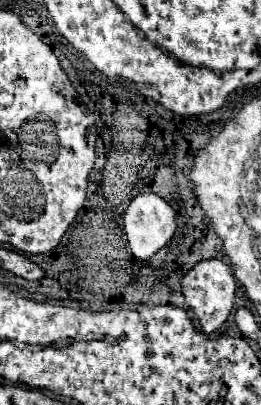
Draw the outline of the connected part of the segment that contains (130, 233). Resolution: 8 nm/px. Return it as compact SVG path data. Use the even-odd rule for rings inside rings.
M140 193L136 195L126 211L122 213L122 231L126 235L126 245L134 259L146 261L150 259L158 249L162 249L170 237L176 231L176 211L156 193Z

